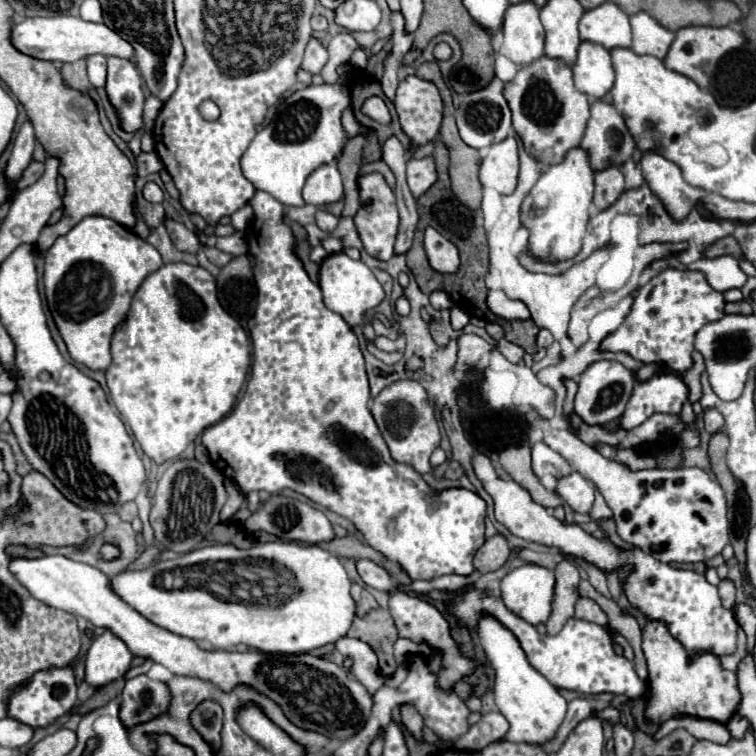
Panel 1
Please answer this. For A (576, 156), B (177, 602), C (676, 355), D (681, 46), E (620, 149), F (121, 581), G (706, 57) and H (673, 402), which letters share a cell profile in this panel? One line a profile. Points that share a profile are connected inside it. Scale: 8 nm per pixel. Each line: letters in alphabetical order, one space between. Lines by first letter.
A
B F
C
D G
E
H

